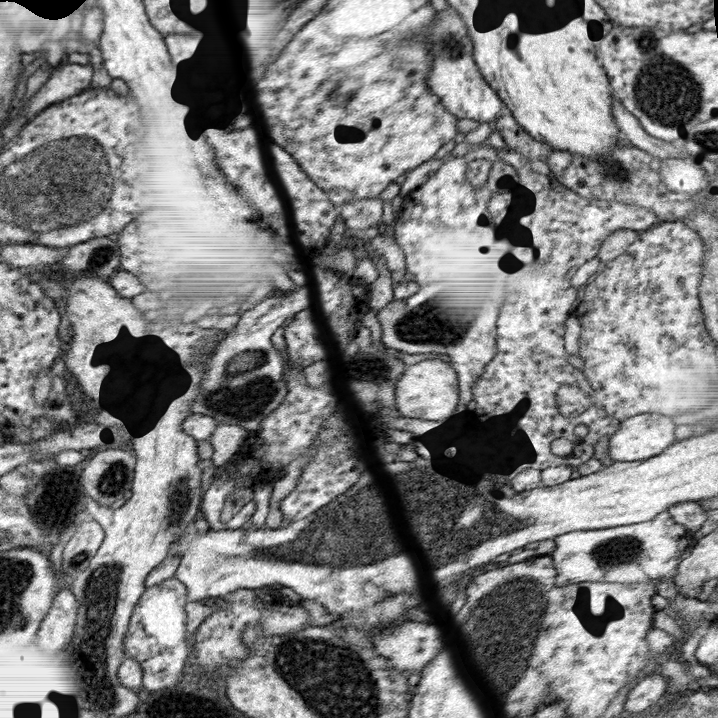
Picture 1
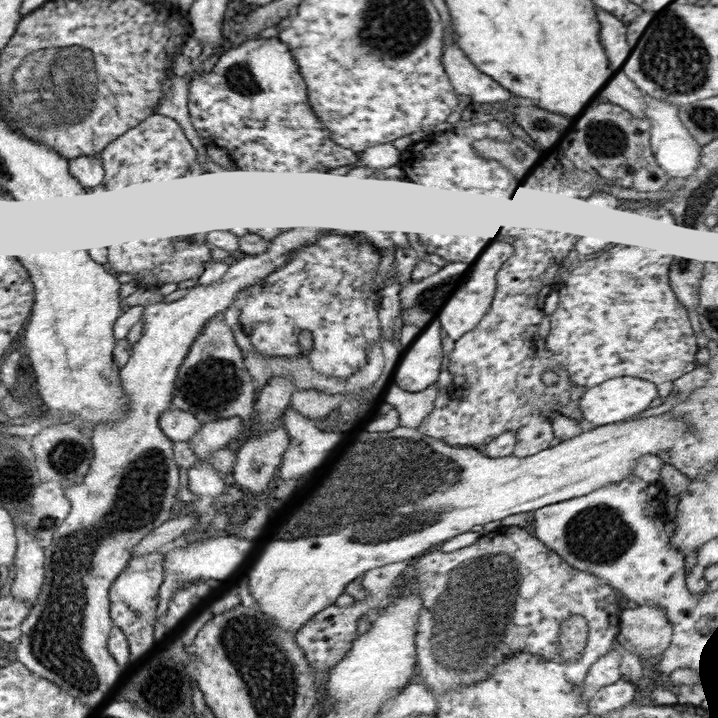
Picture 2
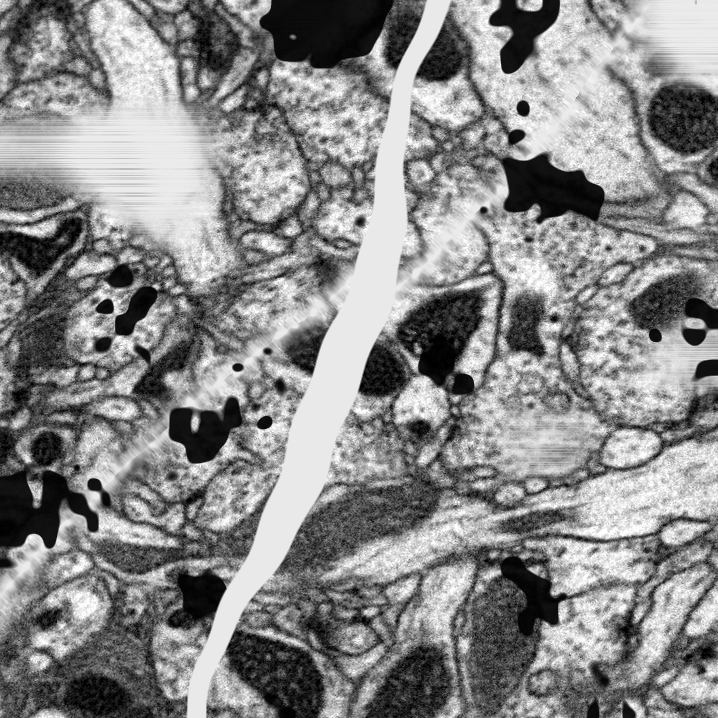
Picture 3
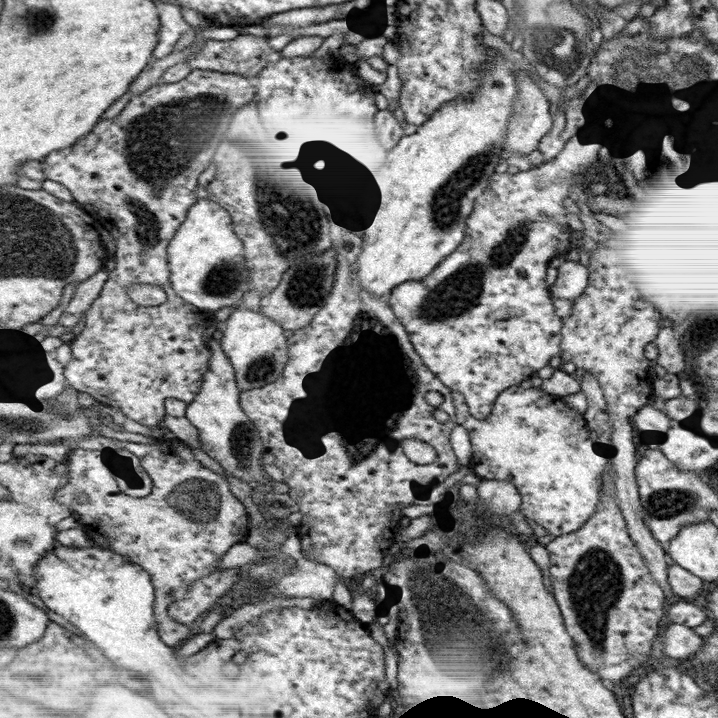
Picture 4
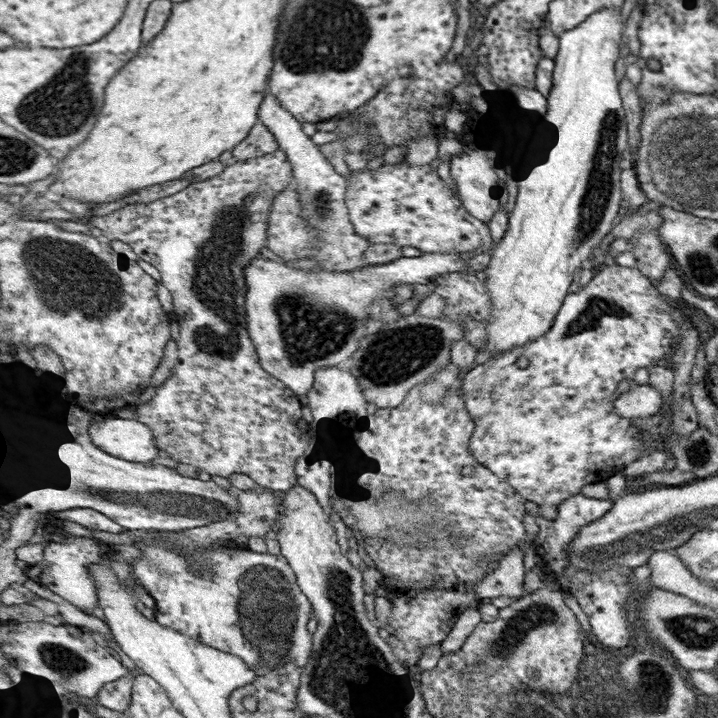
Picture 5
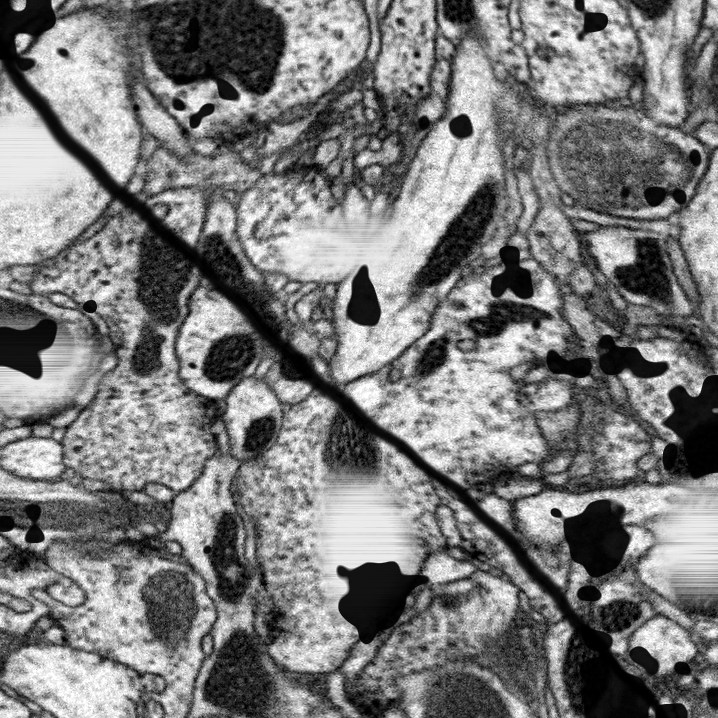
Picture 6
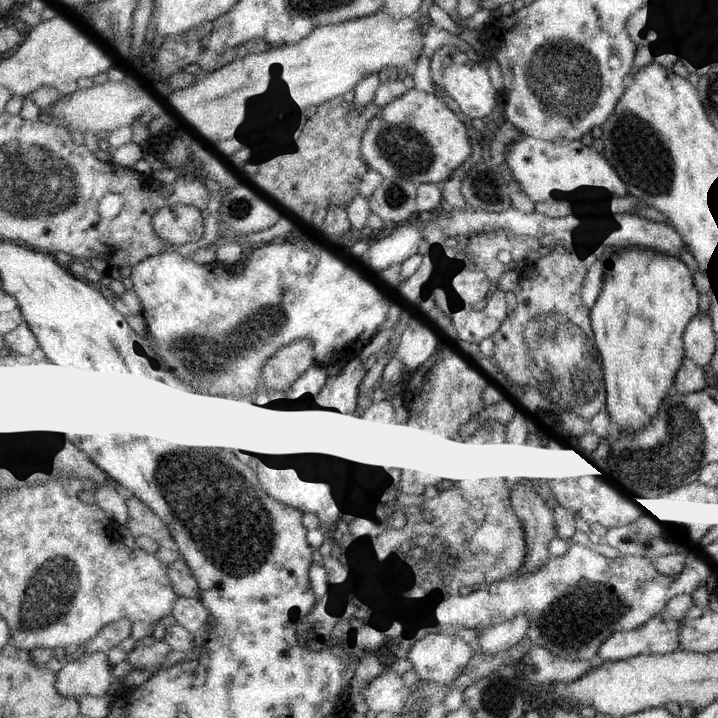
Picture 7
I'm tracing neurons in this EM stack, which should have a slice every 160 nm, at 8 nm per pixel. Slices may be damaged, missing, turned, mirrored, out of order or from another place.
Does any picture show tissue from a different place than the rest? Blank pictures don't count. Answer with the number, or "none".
7

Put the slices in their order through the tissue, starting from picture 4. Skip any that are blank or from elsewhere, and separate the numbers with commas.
4, 6, 5, 3, 1, 2

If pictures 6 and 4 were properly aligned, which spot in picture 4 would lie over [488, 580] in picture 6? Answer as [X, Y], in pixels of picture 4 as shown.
[498, 497]

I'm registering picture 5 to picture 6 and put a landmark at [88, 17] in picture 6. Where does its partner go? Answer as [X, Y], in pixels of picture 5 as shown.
[212, 0]

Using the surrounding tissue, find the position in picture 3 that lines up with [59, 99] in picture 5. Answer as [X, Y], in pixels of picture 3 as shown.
[697, 103]

